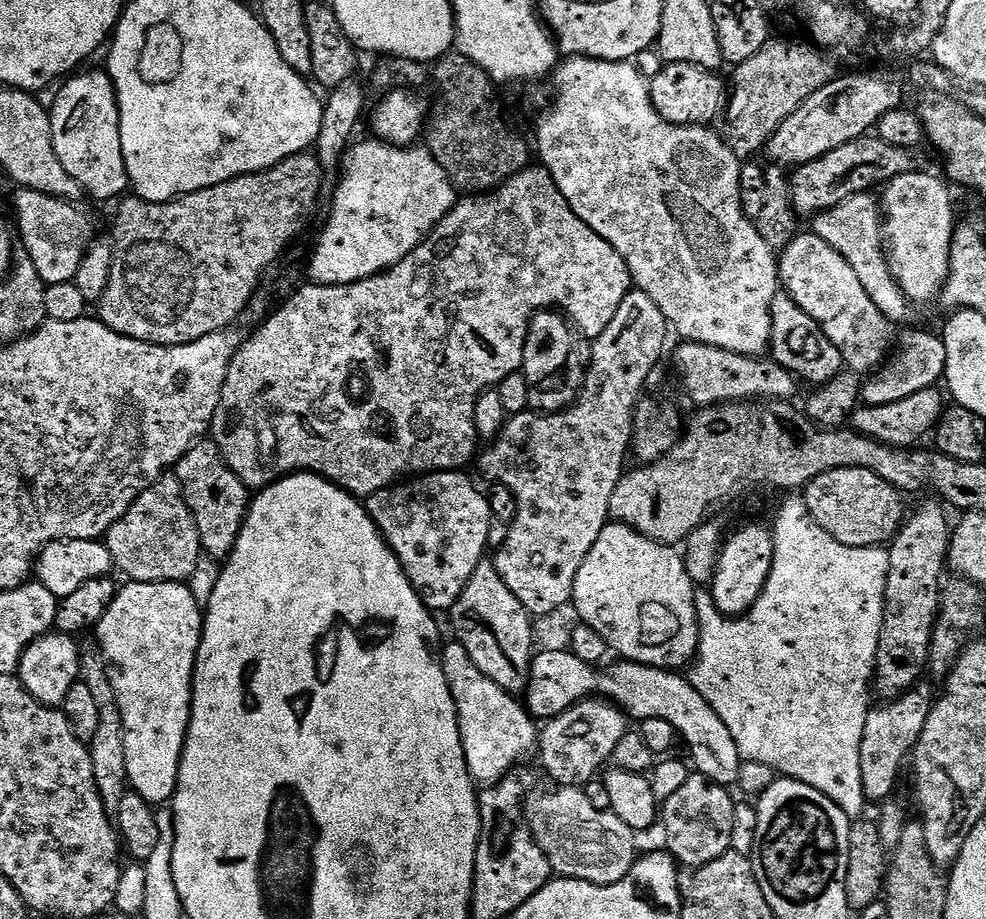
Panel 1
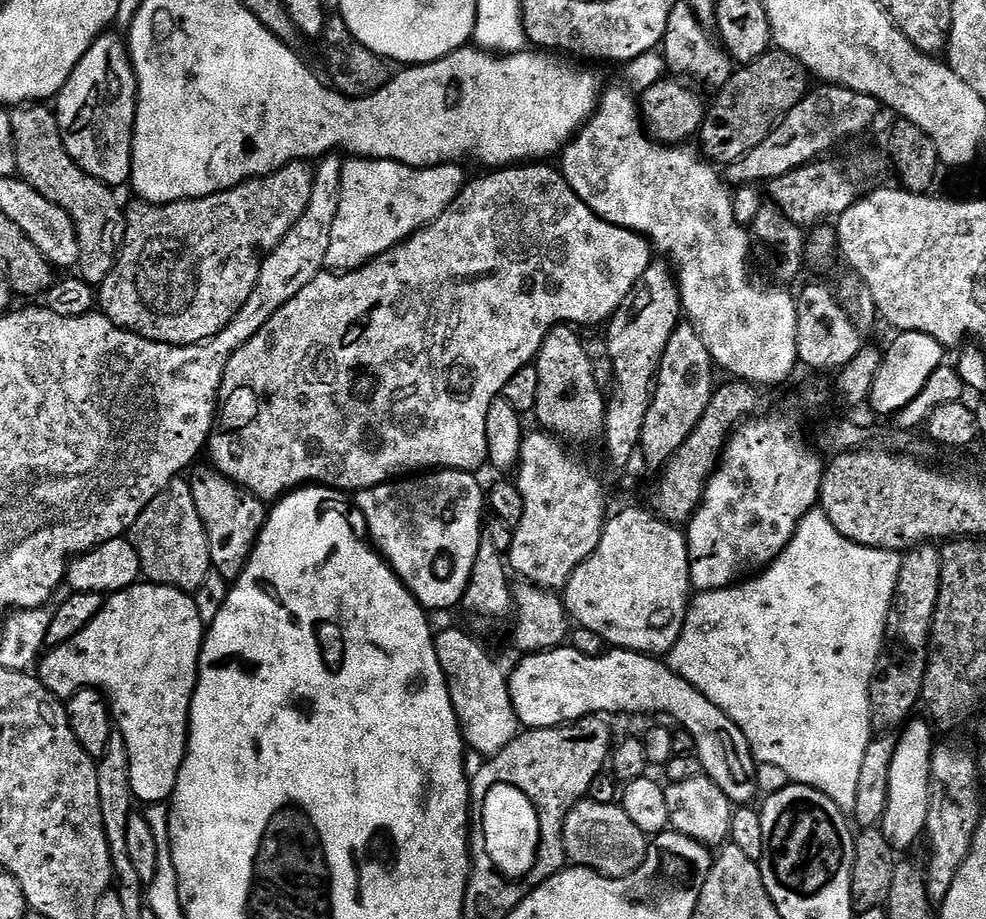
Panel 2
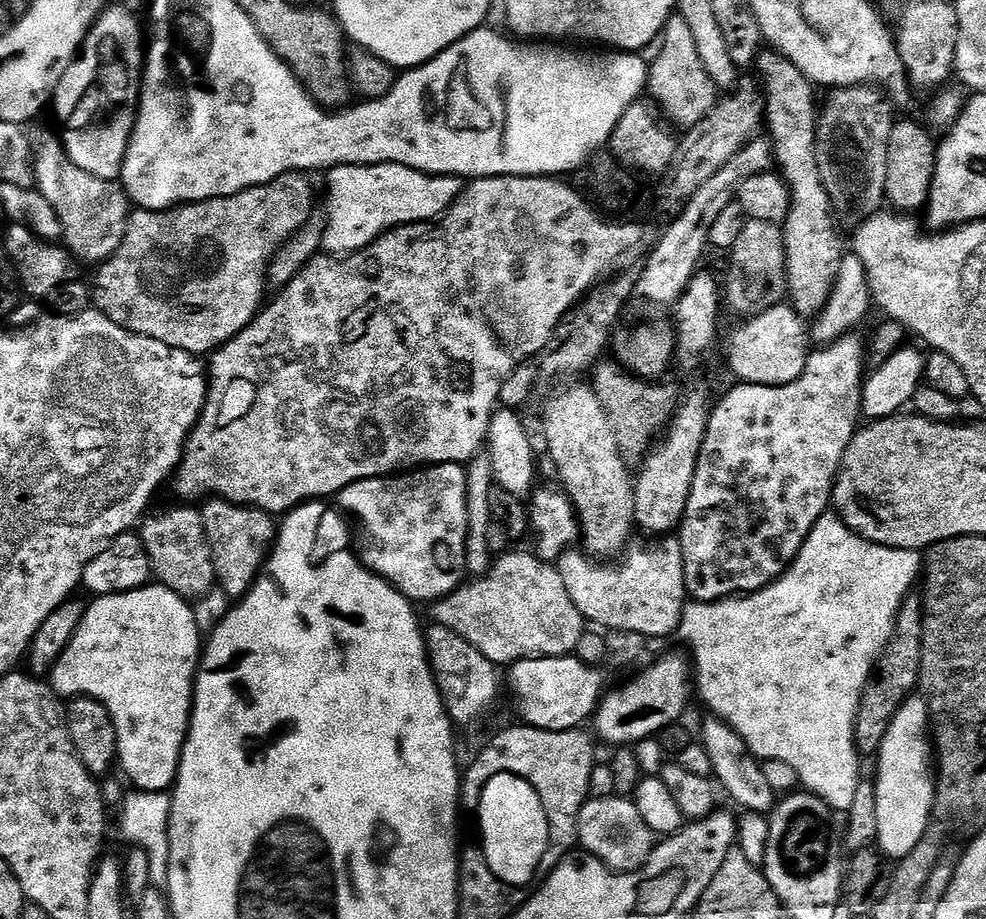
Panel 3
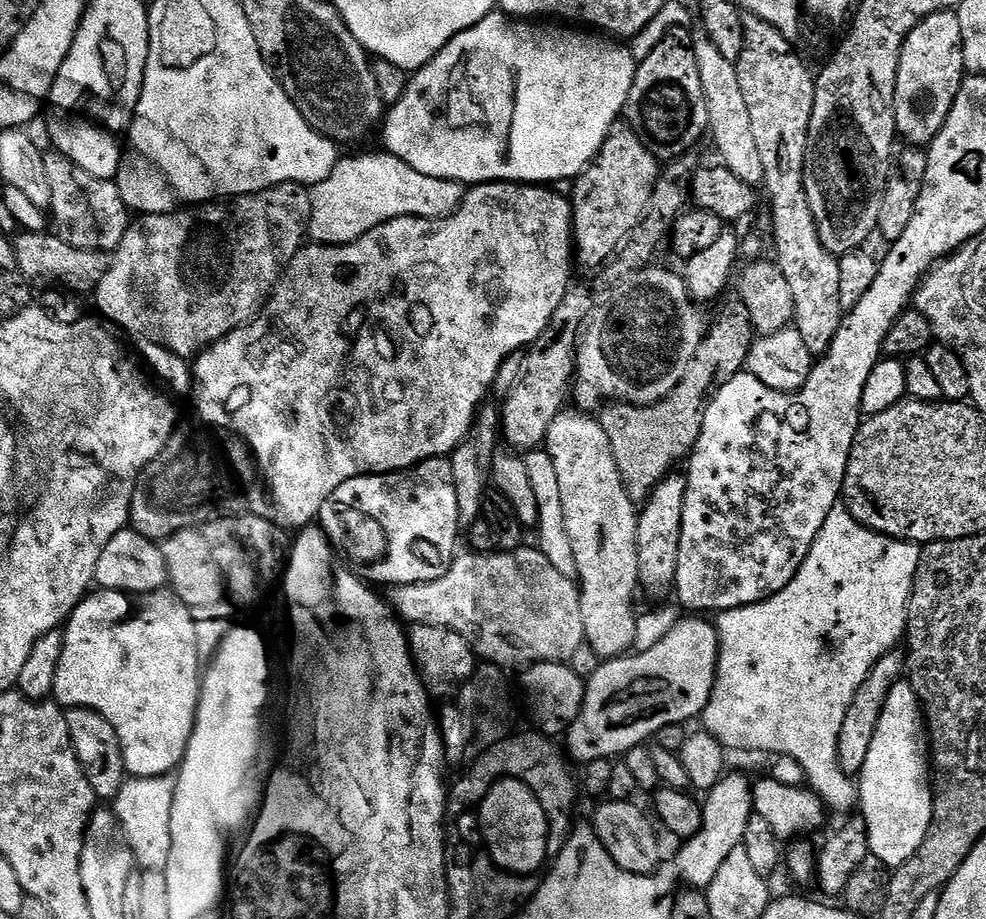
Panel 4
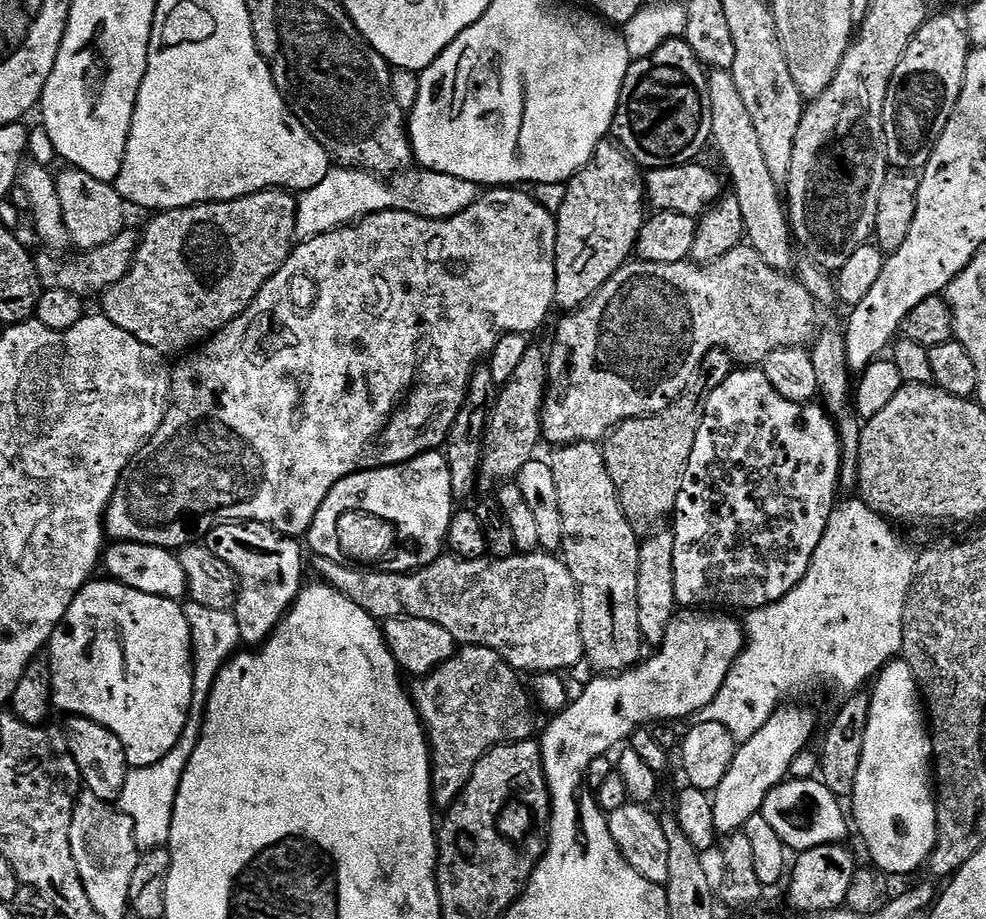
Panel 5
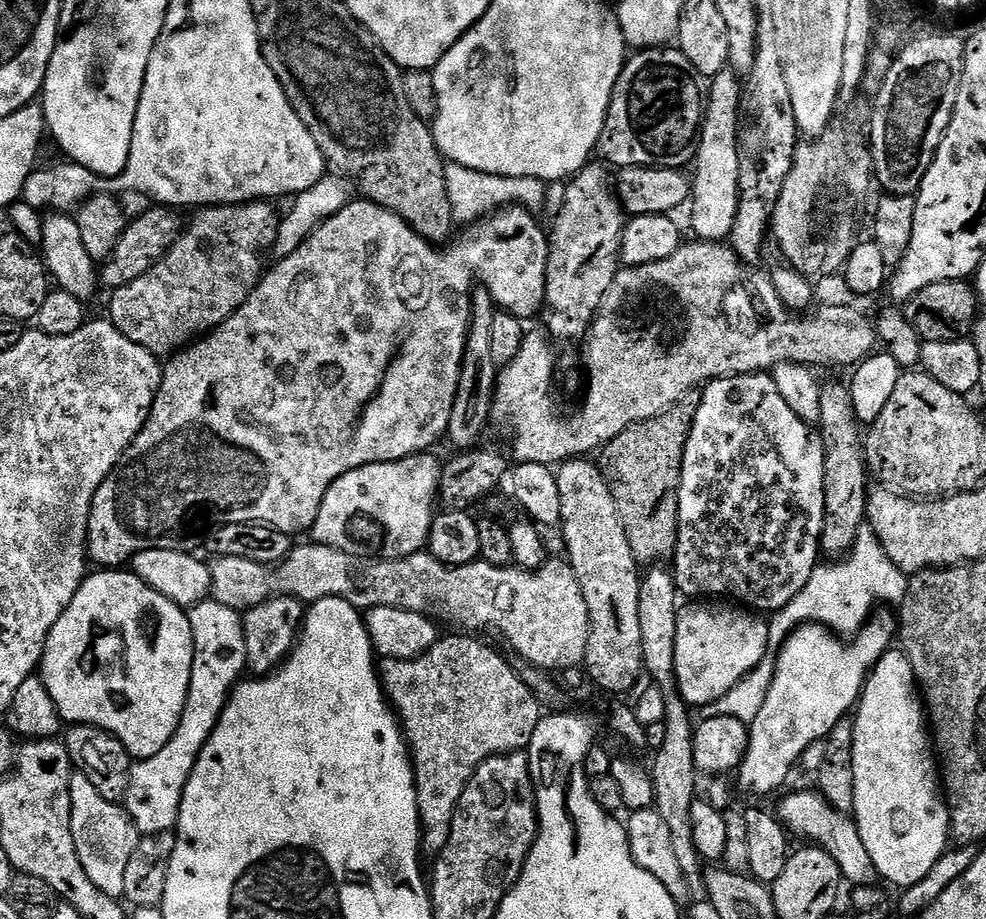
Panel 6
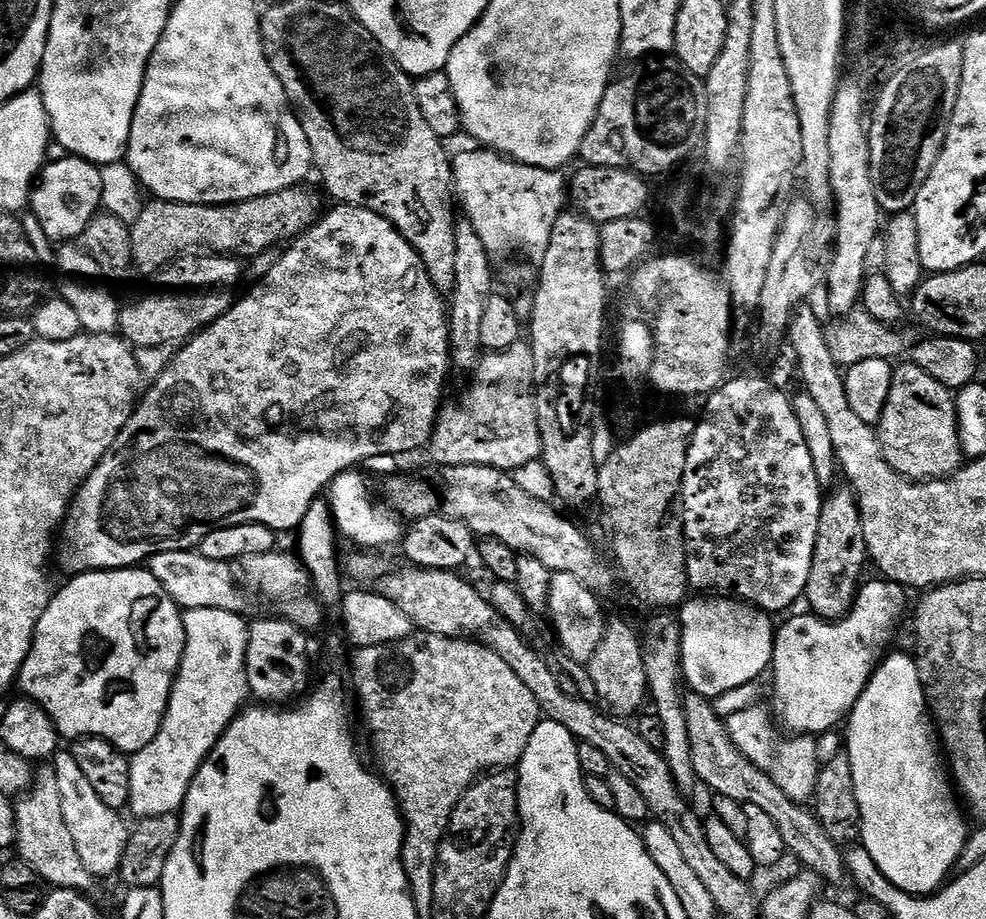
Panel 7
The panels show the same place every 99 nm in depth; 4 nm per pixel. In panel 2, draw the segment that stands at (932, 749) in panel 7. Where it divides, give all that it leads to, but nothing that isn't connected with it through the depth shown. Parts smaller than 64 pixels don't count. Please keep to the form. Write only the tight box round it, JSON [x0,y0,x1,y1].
[882,718,934,849]

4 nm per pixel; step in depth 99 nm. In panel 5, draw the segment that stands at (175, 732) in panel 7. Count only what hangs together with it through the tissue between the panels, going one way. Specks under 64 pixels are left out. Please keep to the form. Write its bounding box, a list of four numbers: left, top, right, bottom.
[118,602,241,850]

